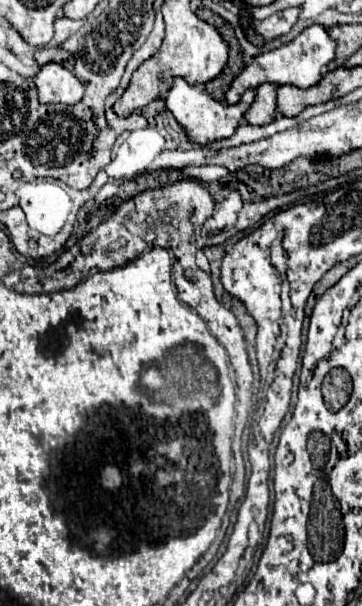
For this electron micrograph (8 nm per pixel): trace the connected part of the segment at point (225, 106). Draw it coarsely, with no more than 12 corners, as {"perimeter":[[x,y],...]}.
{"perimeter":[[173,79],[167,109],[189,141],[231,137],[253,89],[229,105],[203,87]]}

